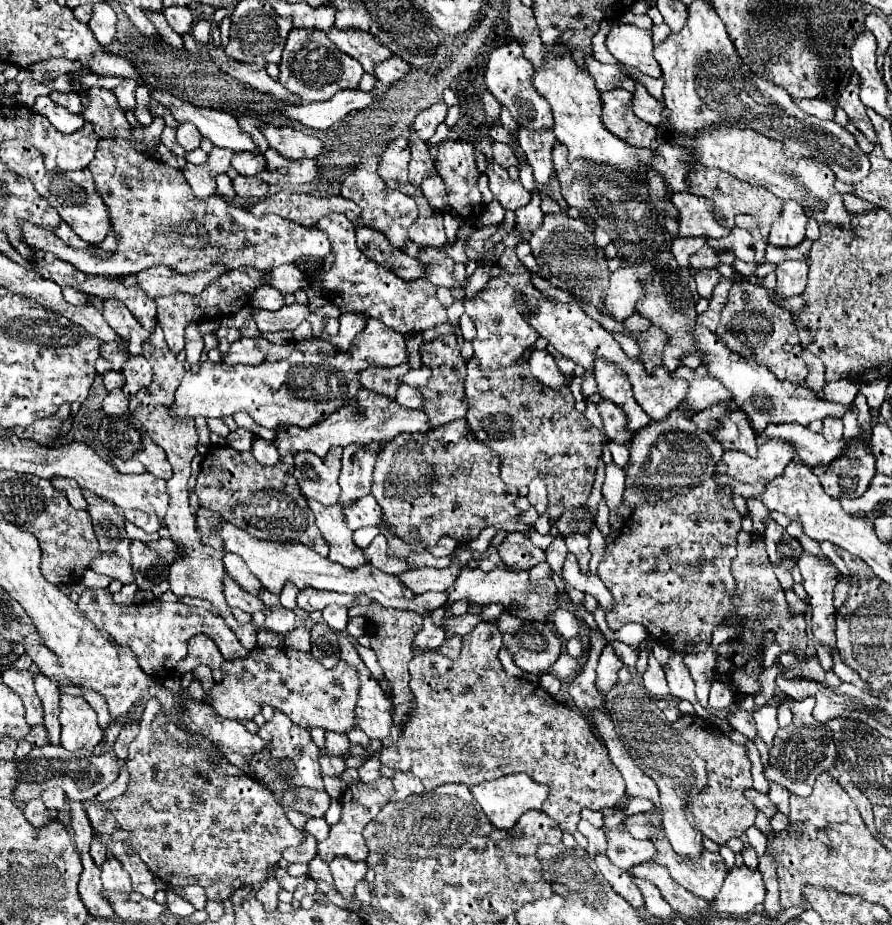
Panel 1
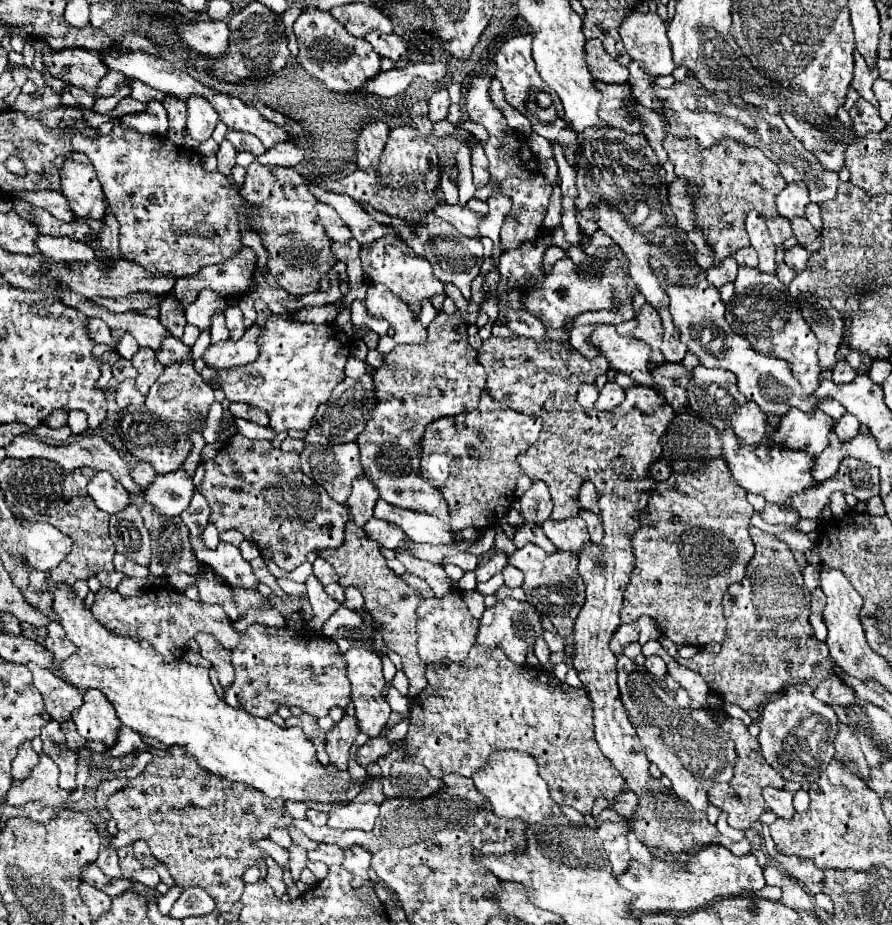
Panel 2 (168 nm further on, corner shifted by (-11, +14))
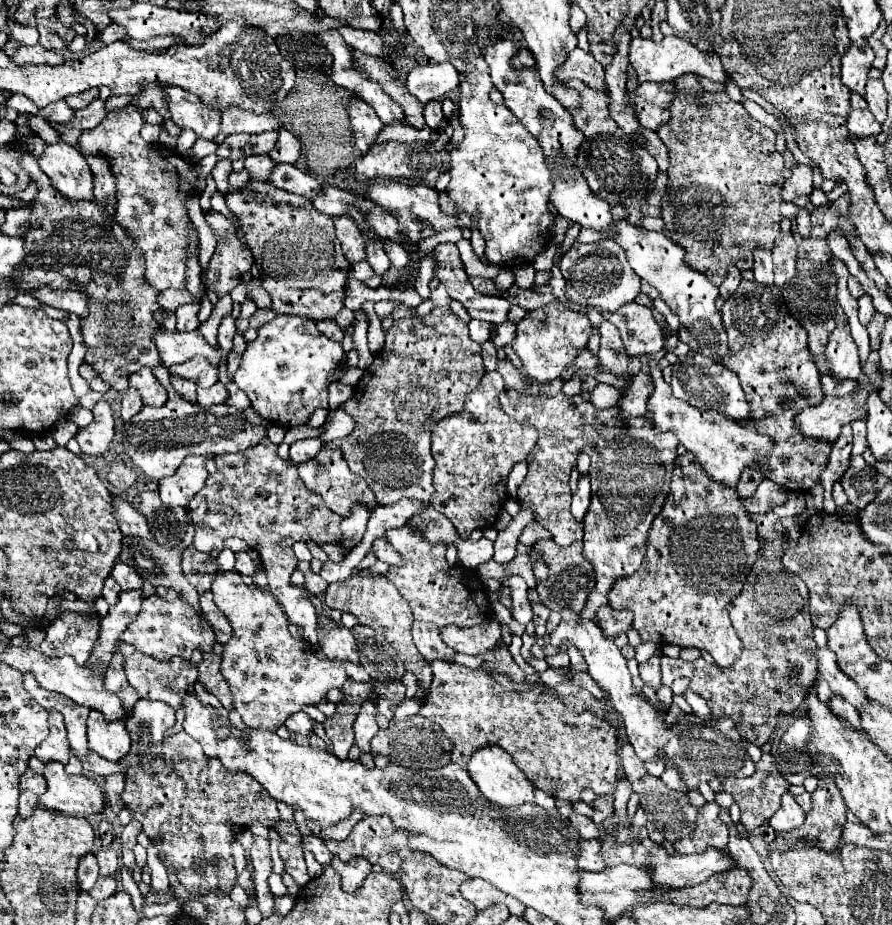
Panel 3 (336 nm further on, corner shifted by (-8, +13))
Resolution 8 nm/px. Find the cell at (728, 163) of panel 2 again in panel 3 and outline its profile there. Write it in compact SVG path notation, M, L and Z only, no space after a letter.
M683 74L683 76L679 76L679 78L673 80L673 86L675 86L675 100L671 102L671 122L667 122L667 126L659 126L659 130L655 130L657 136L663 140L663 144L667 146L667 154L669 154L669 168L667 168L669 182L667 182L667 192L661 198L661 218L665 222L665 234L671 240L675 240L685 250L685 254L687 254L687 266L691 266L693 270L699 270L715 286L719 286L725 280L725 274L727 274L727 268L729 266L737 266L739 270L753 270L753 248L755 246L765 248L765 250L771 250L773 248L773 240L775 240L775 236L781 230L779 228L779 222L781 222L779 206L783 202L783 198L781 198L781 186L785 182L785 178L781 176L783 156L775 148L775 132L771 128L767 128L765 124L753 120L749 116L749 112L743 108L743 104L733 102L723 90L721 92L707 92L699 84L697 74Z

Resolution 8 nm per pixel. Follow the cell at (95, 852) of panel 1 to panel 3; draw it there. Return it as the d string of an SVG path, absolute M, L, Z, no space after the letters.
M109 876L109 878L99 878L95 882L95 886L89 890L89 894L95 898L95 900L105 900L109 898L111 894L117 892L117 880L115 876Z

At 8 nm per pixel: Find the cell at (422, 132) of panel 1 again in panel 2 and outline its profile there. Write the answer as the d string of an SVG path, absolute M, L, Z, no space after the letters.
M438 89L438 91L434 91L434 95L428 99L428 107L430 107L430 111L428 111L428 119L430 119L432 123L446 119L446 115L448 115L448 107L450 107L448 91L446 91L446 89Z

